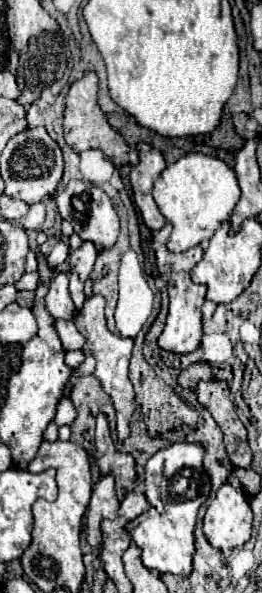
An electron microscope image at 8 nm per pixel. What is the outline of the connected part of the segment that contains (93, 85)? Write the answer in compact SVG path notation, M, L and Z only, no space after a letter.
M86 72L82 80L76 80L70 86L70 92L66 96L66 112L64 112L64 138L66 144L74 152L84 152L88 148L100 148L116 166L122 166L128 162L130 146L126 140L108 124L106 114L100 110L98 104L98 76L96 72Z

